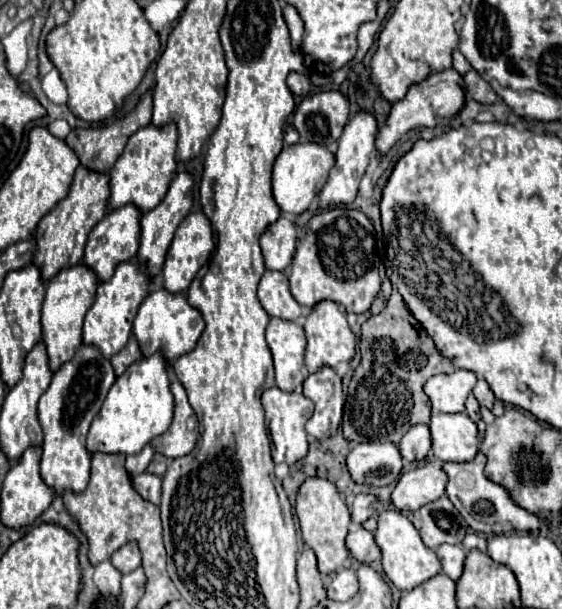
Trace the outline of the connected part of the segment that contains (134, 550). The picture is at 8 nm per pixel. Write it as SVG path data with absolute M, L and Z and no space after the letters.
M130 541L130 543L124 543L114 555L112 555L112 565L122 571L122 573L130 573L134 571L140 563L142 563L142 553L140 553L140 547L138 543Z

